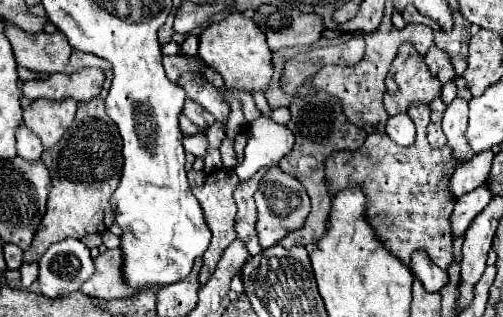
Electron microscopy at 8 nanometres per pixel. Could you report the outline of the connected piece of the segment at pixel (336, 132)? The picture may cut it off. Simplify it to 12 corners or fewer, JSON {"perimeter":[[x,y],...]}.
{"perimeter":[[311,89],[291,105],[293,151],[279,169],[311,197],[311,213],[281,247],[313,245],[331,209],[323,163],[367,133],[341,101]]}

